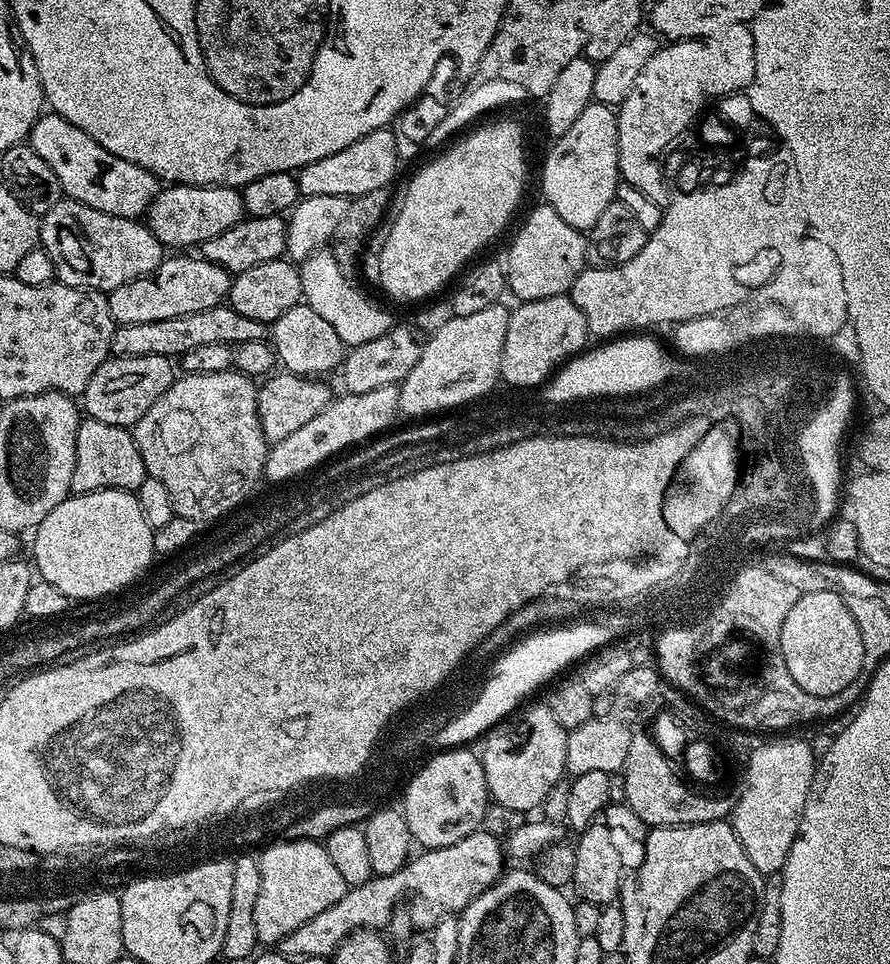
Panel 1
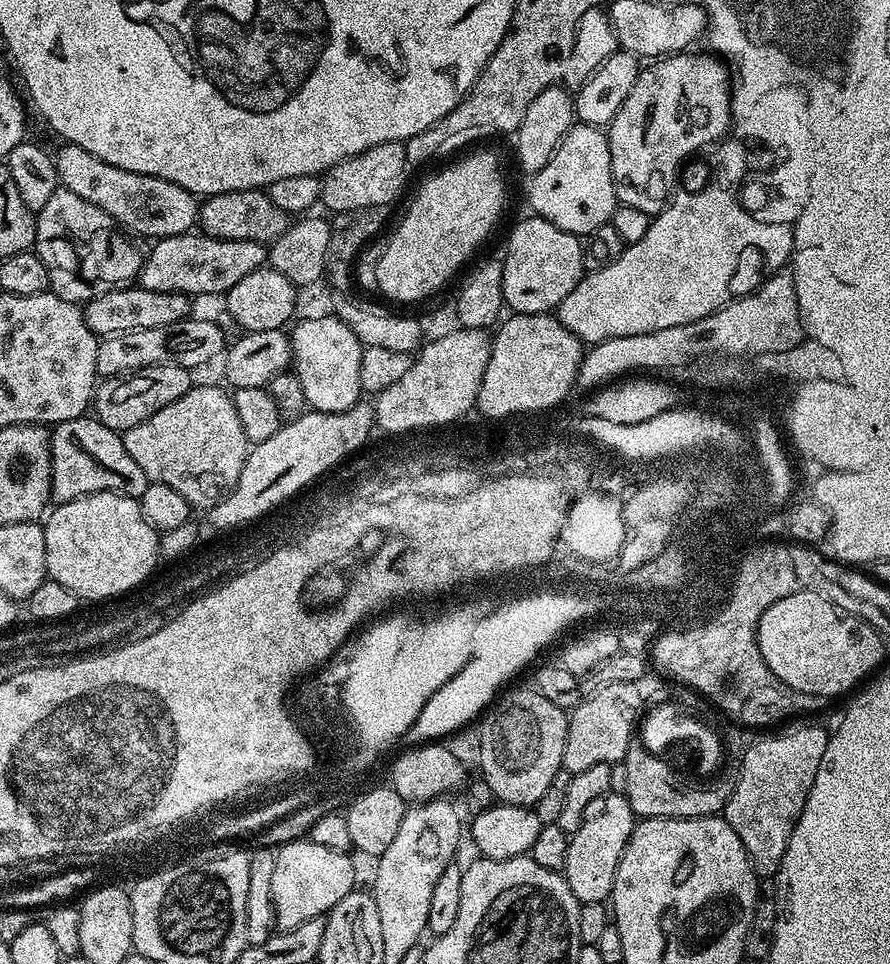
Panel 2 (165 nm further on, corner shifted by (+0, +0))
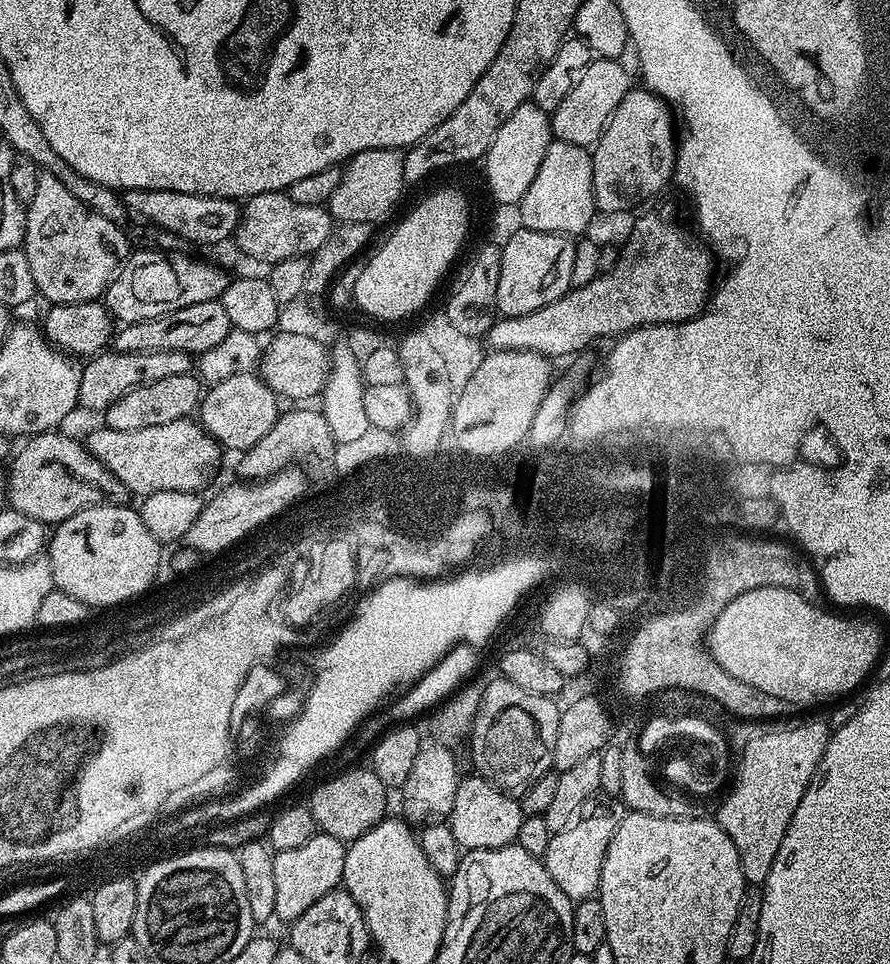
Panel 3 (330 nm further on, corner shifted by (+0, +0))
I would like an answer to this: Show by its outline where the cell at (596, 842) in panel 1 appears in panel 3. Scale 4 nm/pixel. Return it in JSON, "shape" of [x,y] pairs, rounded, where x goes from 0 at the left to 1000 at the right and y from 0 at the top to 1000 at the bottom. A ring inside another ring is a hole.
{"shape":[[[679,824],[662,833],[658,844],[653,845],[642,859],[620,864],[618,878],[609,890],[611,901],[618,911],[622,911],[627,923],[631,923],[631,927],[636,927],[639,934],[651,936],[673,926],[681,882],[702,845],[701,831],[691,825]]]}

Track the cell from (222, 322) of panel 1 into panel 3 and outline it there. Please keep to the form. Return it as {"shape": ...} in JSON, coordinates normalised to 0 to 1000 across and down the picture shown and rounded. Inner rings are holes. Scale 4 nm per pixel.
{"shape":[[[118,363],[100,372],[92,381],[92,396],[88,400],[89,422],[100,422],[117,428],[145,402],[156,398],[178,396],[178,392],[196,392],[196,388],[212,388],[217,385],[218,373],[215,368],[200,363],[178,363],[176,365],[131,365]]]}

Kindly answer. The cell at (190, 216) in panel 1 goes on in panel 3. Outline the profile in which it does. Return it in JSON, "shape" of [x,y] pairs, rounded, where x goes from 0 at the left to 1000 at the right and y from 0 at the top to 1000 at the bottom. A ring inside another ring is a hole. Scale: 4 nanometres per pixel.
{"shape":[[[322,198],[296,199],[278,204],[271,215],[263,250],[281,269],[293,270],[298,276],[307,276],[319,269],[349,267],[357,255],[362,255],[362,251],[373,245],[374,240],[375,229],[367,215],[339,214],[339,210],[330,210]]]}

